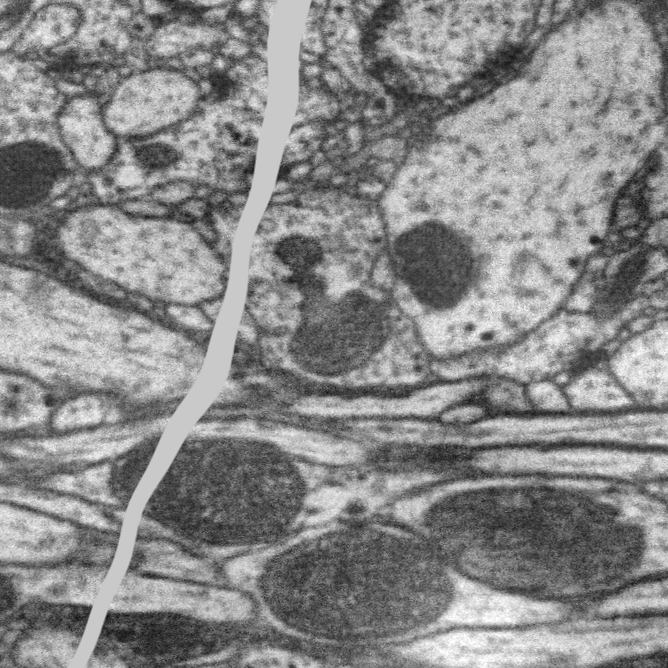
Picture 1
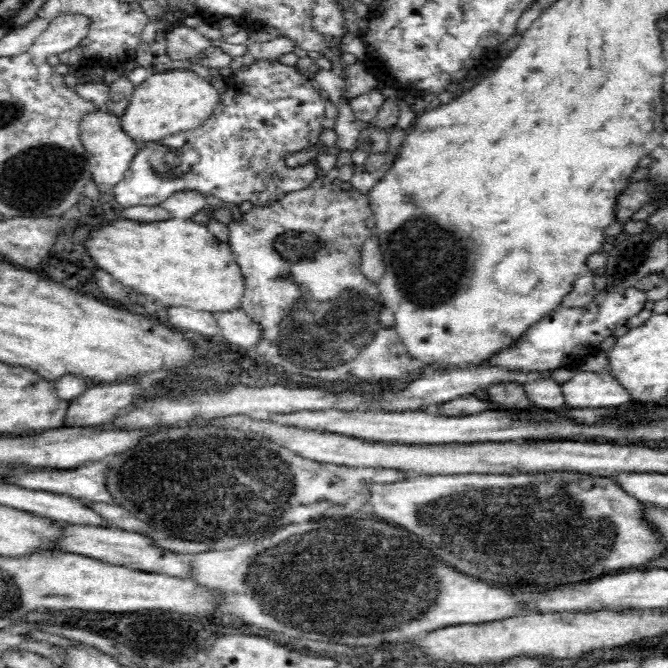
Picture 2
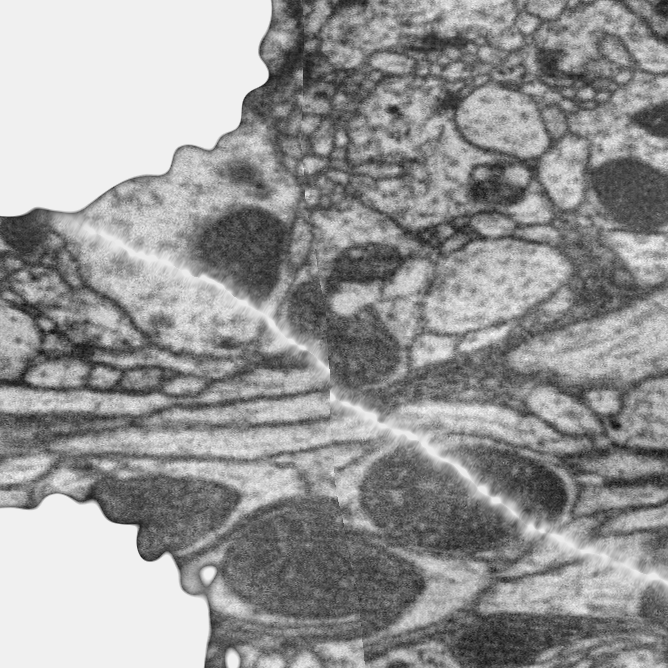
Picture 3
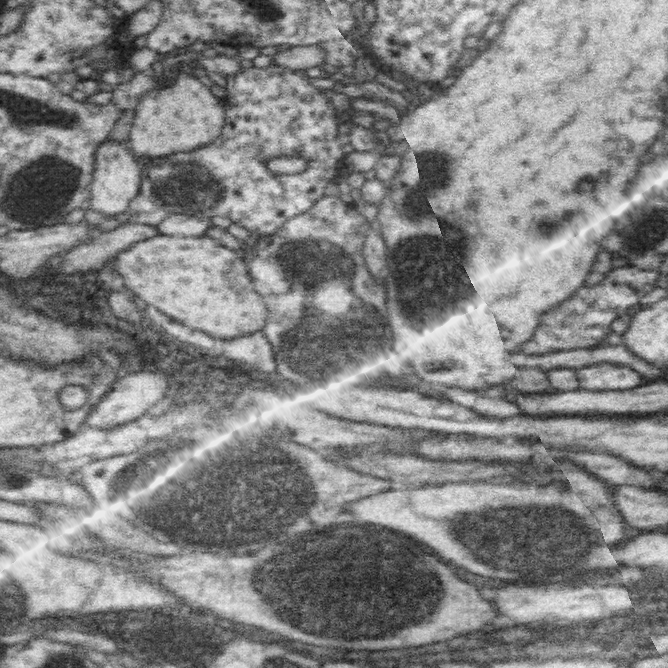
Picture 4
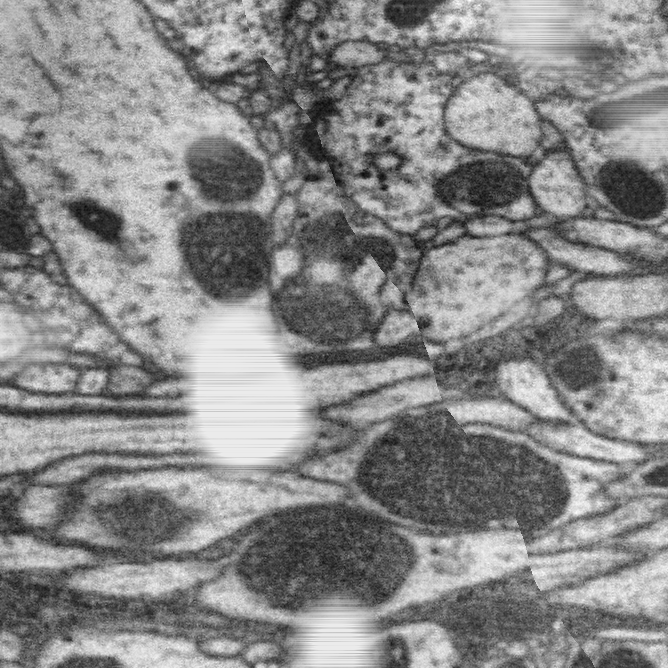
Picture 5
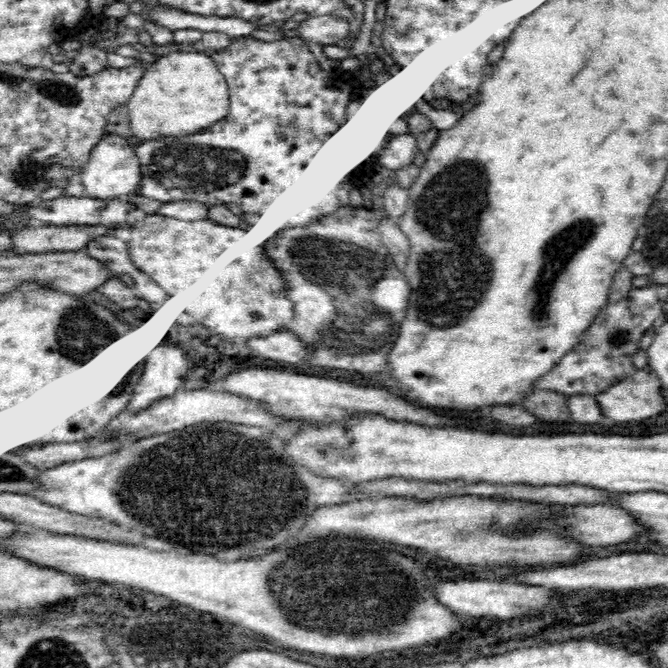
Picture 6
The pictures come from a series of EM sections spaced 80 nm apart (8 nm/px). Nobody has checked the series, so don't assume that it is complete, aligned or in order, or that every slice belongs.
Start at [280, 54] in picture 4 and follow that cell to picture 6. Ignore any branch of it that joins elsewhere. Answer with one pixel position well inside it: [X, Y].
[329, 29]

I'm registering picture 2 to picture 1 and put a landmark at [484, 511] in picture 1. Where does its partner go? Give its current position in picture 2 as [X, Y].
[473, 507]

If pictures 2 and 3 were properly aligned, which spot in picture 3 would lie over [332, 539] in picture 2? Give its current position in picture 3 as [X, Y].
[327, 522]

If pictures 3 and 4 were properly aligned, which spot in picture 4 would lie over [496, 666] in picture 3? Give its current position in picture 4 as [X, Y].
[177, 665]

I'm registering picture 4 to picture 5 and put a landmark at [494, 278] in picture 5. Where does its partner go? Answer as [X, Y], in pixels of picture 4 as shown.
[179, 279]

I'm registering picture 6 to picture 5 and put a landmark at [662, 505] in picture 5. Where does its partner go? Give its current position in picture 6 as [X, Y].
[20, 504]

